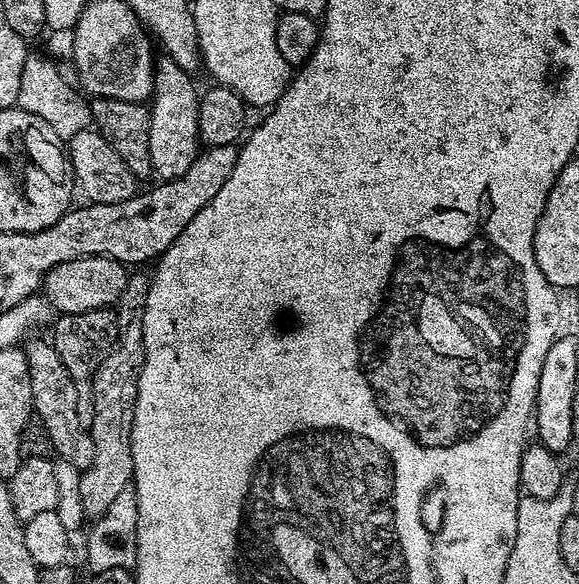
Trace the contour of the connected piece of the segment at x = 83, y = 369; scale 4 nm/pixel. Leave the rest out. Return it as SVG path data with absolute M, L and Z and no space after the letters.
M100 308L99 310L87 310L83 314L58 315L52 321L53 336L51 343L63 358L63 366L71 374L77 391L75 402L75 414L79 414L79 423L89 429L93 421L93 375L103 362L103 358L112 350L117 341L117 314L116 311Z

